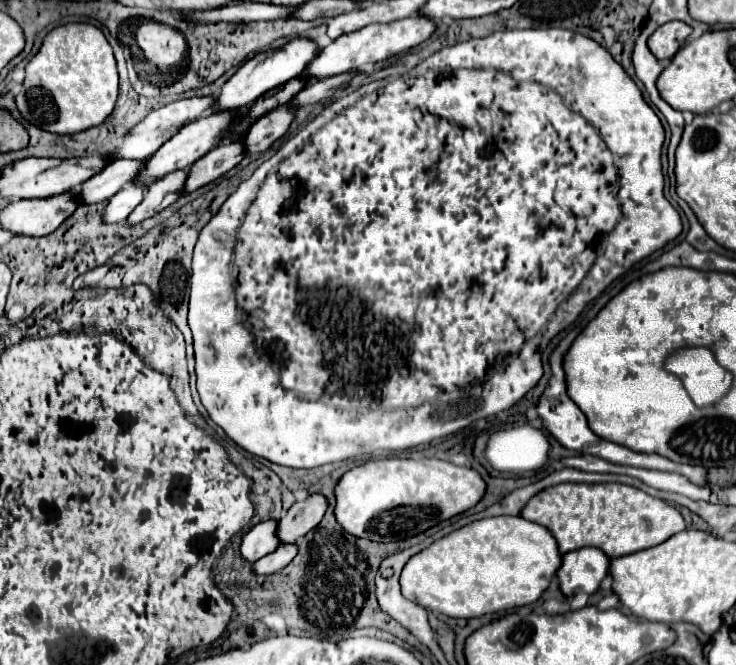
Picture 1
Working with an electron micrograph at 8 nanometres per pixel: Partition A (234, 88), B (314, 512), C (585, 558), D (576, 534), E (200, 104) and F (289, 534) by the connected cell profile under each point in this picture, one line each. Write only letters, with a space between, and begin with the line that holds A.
A
B F
C
D
E

